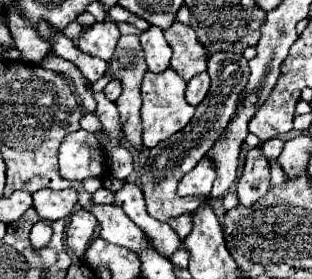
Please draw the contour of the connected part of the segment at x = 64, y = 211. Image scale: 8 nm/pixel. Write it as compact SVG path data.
M73 187L63 191L39 189L33 193L33 207L43 221L65 219L73 213L75 205L77 205L77 191Z

